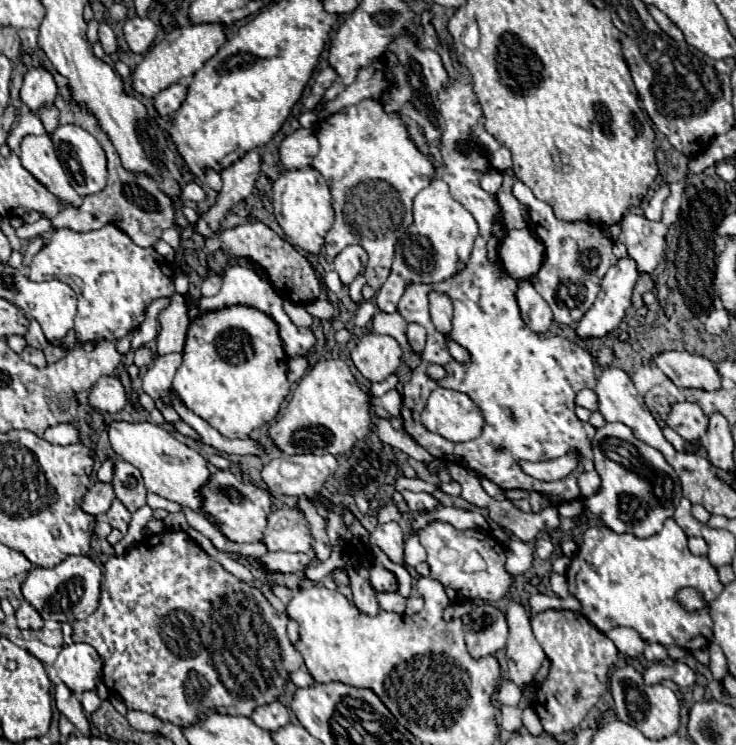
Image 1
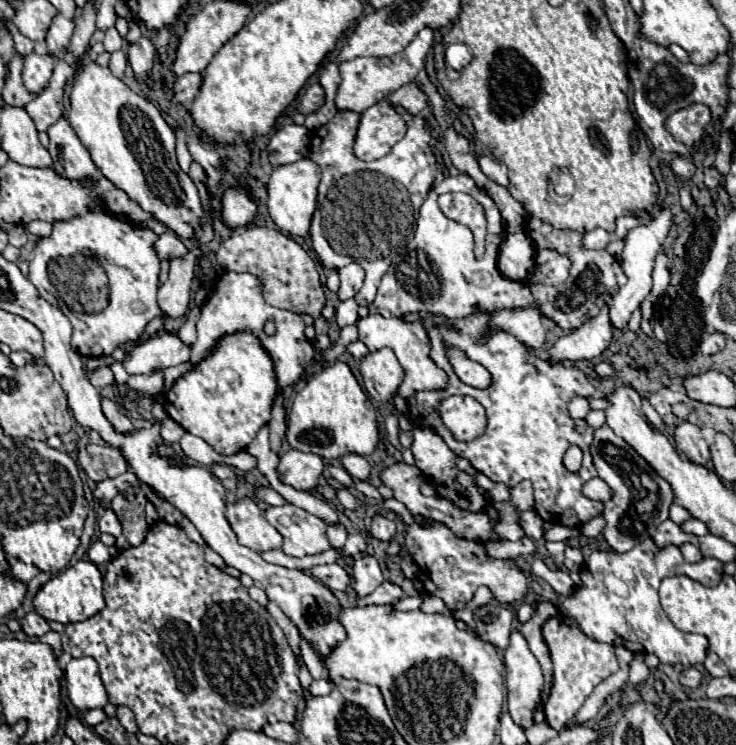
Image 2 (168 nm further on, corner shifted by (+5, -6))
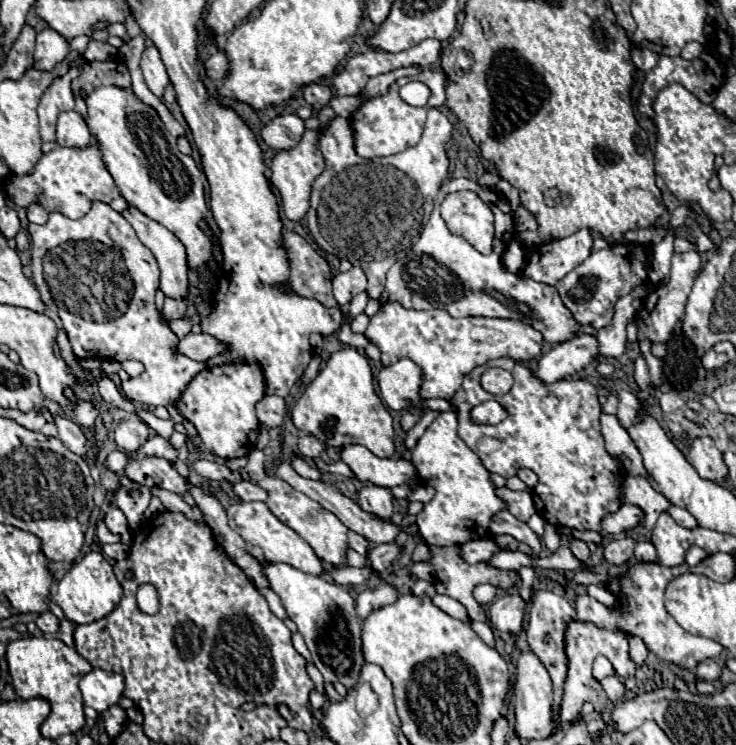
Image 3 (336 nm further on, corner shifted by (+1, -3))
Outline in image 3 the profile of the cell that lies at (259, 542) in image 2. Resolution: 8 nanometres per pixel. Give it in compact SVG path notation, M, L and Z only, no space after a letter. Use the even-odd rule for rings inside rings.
M238 502L228 508L228 524L242 540L250 546L260 546L264 550L266 562L286 562L308 574L322 574L322 562L314 550L284 522L280 522L264 502Z

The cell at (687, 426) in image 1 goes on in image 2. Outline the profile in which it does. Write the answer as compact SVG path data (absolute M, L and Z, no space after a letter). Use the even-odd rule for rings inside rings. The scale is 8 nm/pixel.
M682 423L676 427L676 447L678 451L692 463L696 465L706 465L710 461L710 449L706 445L706 451L704 445L702 445L702 433L700 433L700 427L692 425L692 423Z

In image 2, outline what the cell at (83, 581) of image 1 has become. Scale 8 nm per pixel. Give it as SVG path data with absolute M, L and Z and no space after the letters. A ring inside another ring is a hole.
M78 561L76 565L68 567L60 575L52 577L34 597L36 611L48 619L48 621L60 621L60 623L78 623L84 619L90 619L98 611L104 609L104 597L102 597L102 573L92 561Z

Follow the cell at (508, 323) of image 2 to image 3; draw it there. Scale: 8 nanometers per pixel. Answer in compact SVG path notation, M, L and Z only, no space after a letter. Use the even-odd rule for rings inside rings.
M398 302L382 304L378 314L370 318L370 324L366 328L366 338L376 344L382 352L382 364L388 366L396 362L402 356L408 356L414 364L422 368L422 386L420 386L420 398L450 398L462 384L462 378L474 370L480 364L486 364L492 358L510 356L522 362L528 362L532 358L538 358L542 352L544 336L536 332L530 324L524 324L520 320L506 320L506 318L452 318L444 310L404 310Z

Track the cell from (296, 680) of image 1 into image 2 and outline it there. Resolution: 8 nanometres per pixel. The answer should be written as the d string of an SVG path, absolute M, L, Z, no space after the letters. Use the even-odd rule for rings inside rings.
M322 677L322 679L318 679L318 681L312 681L312 685L310 685L310 693L312 695L328 695L330 691L332 691L332 681L328 679L328 677Z

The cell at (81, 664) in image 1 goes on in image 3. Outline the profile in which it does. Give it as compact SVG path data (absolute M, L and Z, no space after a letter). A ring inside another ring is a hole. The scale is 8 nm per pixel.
M92 668L80 680L84 706L94 708L96 712L104 712L108 706L118 704L122 690L124 690L124 678L116 672L108 672L102 668Z

